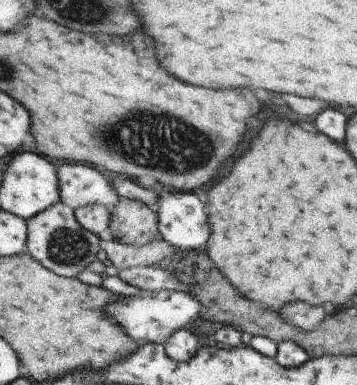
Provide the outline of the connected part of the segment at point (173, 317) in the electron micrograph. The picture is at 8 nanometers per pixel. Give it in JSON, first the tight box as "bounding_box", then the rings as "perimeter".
{"bounding_box":[109,289,204,343],"perimeter":[[[140,289],[137,295],[126,296],[123,301],[113,301],[109,307],[111,317],[117,325],[129,331],[133,339],[141,342],[163,343],[171,340],[173,335],[183,328],[189,328],[193,323],[202,320],[204,305],[189,292],[163,289],[163,291],[151,291]]]}

